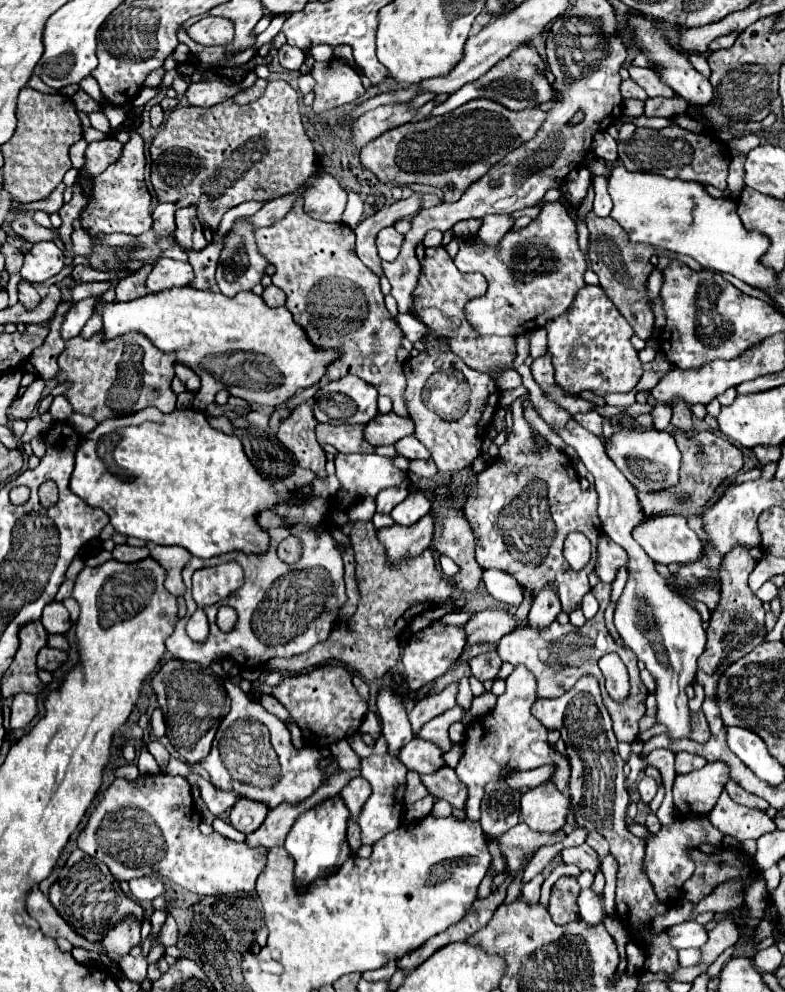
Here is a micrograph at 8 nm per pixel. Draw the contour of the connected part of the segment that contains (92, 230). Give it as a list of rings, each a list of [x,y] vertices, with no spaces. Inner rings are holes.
[[[132,130],[130,140],[122,148],[122,156],[106,168],[100,176],[92,180],[92,202],[82,212],[82,226],[90,236],[100,232],[126,232],[126,234],[142,234],[152,226],[152,212],[150,212],[150,194],[144,182],[144,140],[142,136]]]

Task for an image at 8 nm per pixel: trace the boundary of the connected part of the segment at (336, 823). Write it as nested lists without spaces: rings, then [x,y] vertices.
[[[340,796],[322,802],[318,808],[312,808],[304,812],[294,828],[290,830],[286,838],[286,852],[294,858],[294,886],[298,892],[306,892],[308,886],[316,878],[324,878],[334,874],[350,856],[350,848],[346,842],[346,822],[348,822],[348,808],[344,808],[344,802]]]

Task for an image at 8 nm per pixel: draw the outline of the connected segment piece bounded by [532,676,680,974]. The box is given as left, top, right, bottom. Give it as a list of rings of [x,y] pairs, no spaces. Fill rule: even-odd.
[[[590,676],[580,678],[574,688],[558,698],[540,698],[532,706],[532,714],[544,722],[546,728],[558,730],[566,742],[566,752],[570,758],[570,798],[572,812],[578,826],[588,832],[600,832],[608,844],[610,854],[618,862],[618,884],[616,884],[616,916],[626,928],[630,938],[638,940],[646,952],[644,970],[674,974],[678,964],[678,950],[668,944],[668,932],[662,930],[654,934],[652,922],[656,916],[670,910],[668,904],[660,902],[646,872],[644,872],[644,846],[646,842],[636,838],[626,824],[628,792],[624,786],[624,760],[618,754],[618,742],[612,732],[612,720],[602,702],[598,682]]]

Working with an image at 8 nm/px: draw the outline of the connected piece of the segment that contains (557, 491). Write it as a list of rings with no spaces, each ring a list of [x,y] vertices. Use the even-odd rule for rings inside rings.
[[[522,398],[514,400],[510,408],[512,408],[512,434],[508,436],[506,444],[500,446],[498,458],[484,472],[478,474],[478,484],[480,484],[478,496],[472,494],[464,504],[464,514],[472,522],[476,536],[480,540],[478,548],[476,548],[476,562],[482,568],[494,566],[498,570],[504,570],[520,584],[522,592],[532,598],[536,596],[536,592],[540,592],[540,588],[544,588],[544,584],[552,584],[552,588],[556,588],[556,594],[562,602],[562,610],[570,614],[572,610],[580,608],[582,598],[592,590],[592,586],[588,582],[588,574],[596,566],[598,538],[600,538],[600,530],[602,530],[600,518],[596,512],[598,496],[594,490],[586,490],[586,492],[580,490],[578,474],[572,466],[572,460],[562,450],[558,450],[550,442],[546,442],[544,446],[540,446],[536,442],[538,432],[524,418]],[[574,530],[578,530],[590,538],[591,558],[595,559],[595,562],[590,560],[590,564],[580,572],[572,570],[562,556],[562,542]]]

